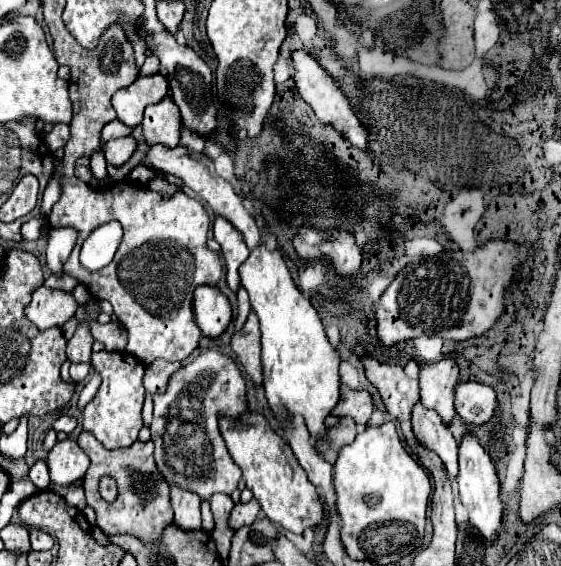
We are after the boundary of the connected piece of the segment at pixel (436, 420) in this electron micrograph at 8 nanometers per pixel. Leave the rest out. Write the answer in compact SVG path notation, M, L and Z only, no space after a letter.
M416 405L412 411L412 429L424 447L432 449L436 455L440 455L444 467L448 469L450 479L456 479L458 475L458 443L452 437L452 433L444 427L440 417L436 417L436 411L426 409L424 405Z

